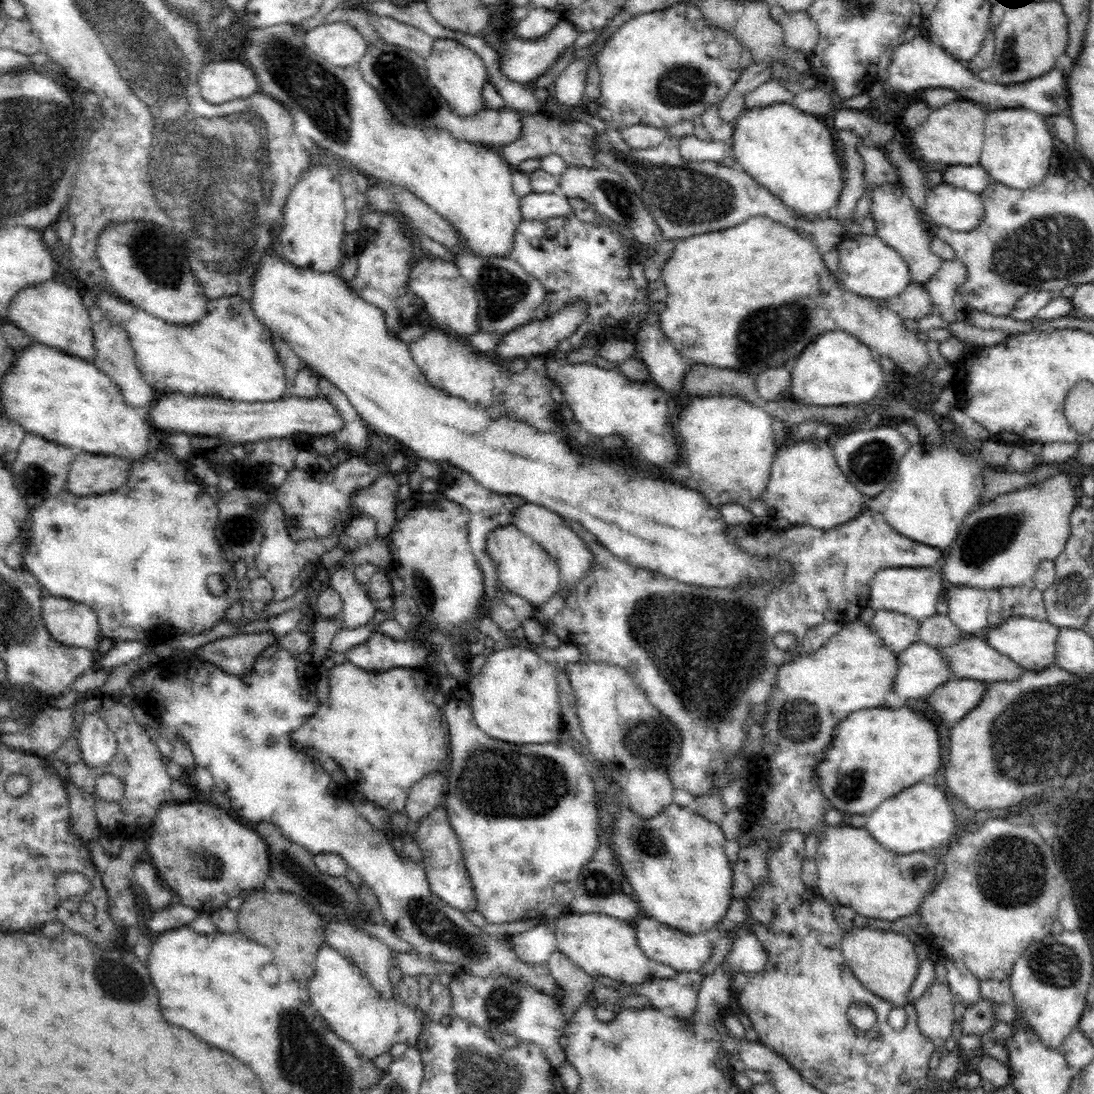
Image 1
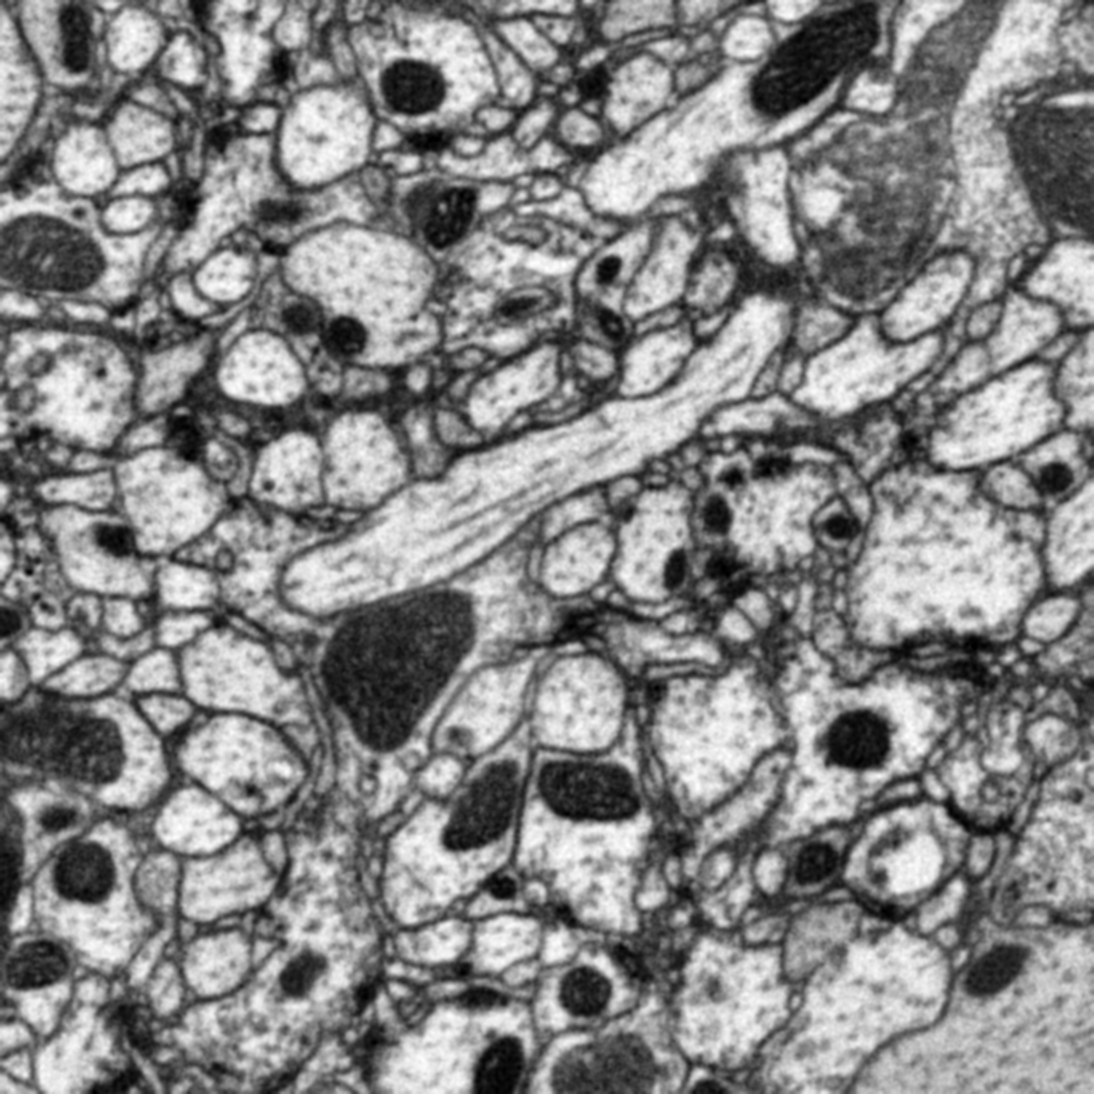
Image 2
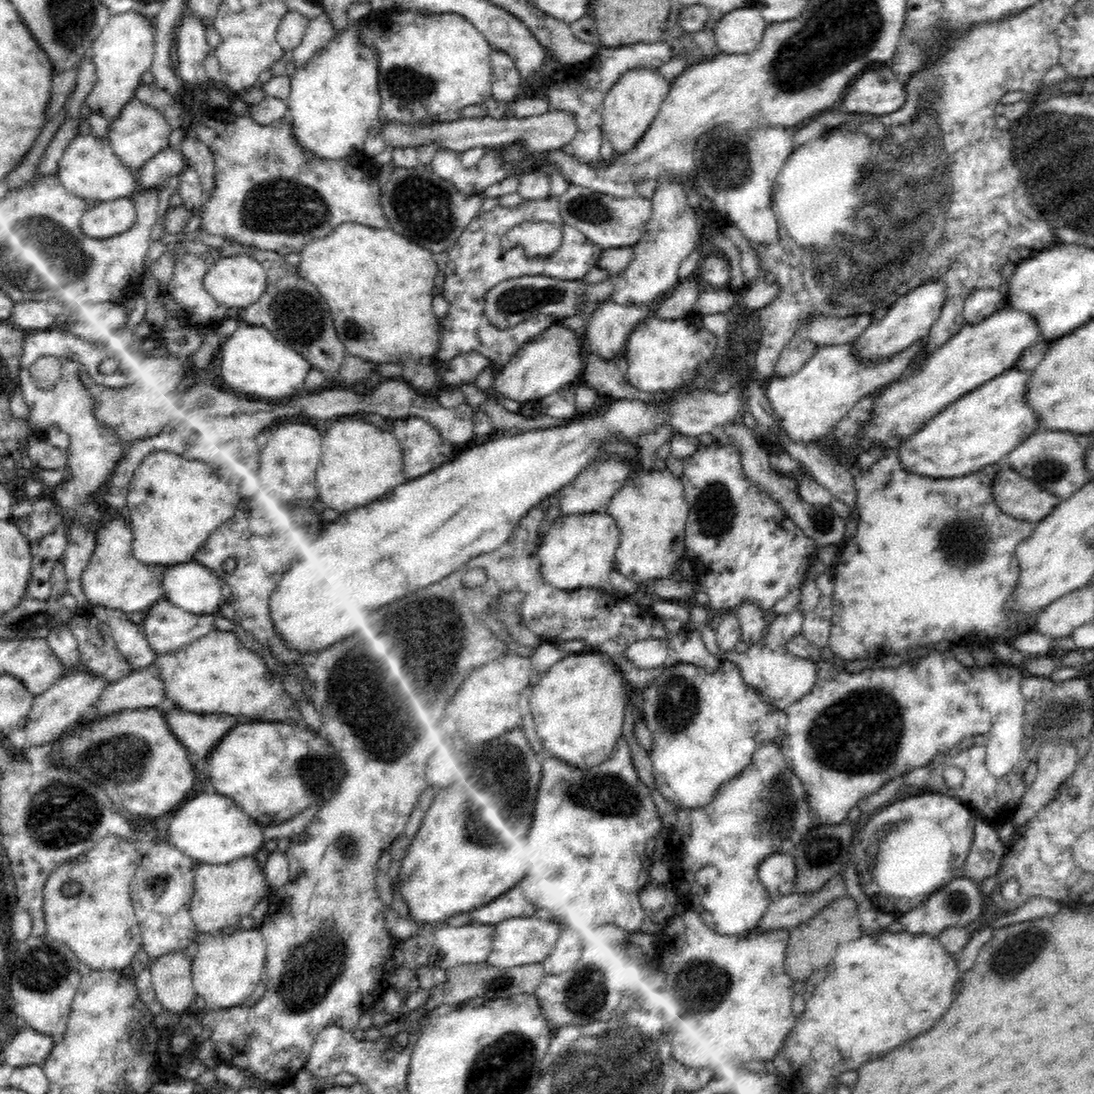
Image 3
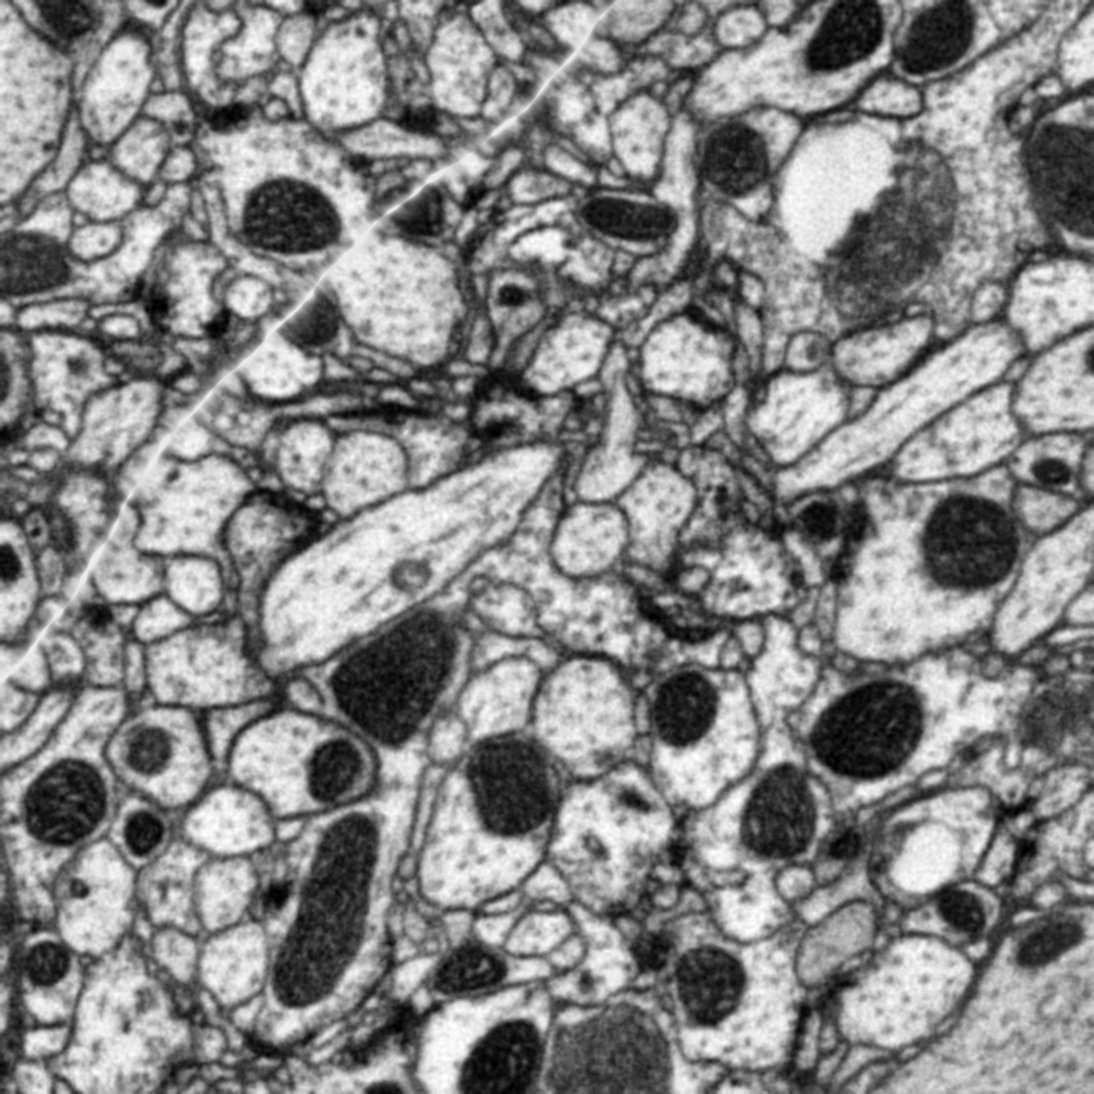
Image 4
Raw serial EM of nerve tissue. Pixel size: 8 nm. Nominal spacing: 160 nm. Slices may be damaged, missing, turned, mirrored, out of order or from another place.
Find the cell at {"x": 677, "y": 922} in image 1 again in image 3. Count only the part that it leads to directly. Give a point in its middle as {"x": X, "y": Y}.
{"x": 480, "y": 837}

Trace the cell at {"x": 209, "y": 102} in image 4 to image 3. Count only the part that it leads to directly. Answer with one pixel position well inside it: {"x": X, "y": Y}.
{"x": 192, "y": 42}

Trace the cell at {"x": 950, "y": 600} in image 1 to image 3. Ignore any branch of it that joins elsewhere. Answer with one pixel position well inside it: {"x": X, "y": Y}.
{"x": 128, "y": 635}

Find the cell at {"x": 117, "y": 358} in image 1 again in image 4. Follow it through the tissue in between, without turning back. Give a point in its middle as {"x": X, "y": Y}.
{"x": 990, "y": 301}

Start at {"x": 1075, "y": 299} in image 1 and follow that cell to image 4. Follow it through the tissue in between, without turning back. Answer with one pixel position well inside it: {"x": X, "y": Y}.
{"x": 59, "y": 313}

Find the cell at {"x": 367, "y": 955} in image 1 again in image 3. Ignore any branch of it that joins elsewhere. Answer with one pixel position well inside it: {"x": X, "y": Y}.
{"x": 786, "y": 912}

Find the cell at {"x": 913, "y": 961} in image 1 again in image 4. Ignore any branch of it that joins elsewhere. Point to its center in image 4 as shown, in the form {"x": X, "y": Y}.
{"x": 233, "y": 964}

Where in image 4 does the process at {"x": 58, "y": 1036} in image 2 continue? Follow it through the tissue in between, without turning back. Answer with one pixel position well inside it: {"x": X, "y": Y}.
{"x": 127, "y": 1038}

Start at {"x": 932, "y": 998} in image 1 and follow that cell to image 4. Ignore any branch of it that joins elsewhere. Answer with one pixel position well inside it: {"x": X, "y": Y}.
{"x": 172, "y": 951}

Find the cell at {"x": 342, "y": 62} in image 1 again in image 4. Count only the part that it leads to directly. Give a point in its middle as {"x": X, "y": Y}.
{"x": 742, "y": 27}

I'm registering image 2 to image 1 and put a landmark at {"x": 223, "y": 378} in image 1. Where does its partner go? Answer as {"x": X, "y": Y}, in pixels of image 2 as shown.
{"x": 870, "y": 378}

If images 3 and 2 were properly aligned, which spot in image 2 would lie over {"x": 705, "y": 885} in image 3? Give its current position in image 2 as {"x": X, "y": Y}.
{"x": 709, "y": 889}

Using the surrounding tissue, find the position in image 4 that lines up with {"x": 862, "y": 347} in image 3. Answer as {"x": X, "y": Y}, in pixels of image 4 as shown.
{"x": 870, "y": 347}

